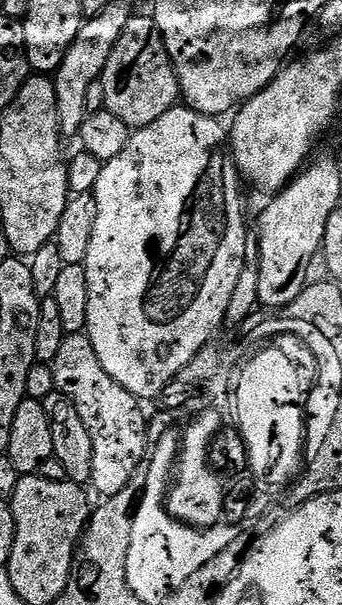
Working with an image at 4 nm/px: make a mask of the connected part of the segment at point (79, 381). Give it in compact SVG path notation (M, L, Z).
M70 333L63 339L63 347L59 347L59 355L55 355L51 368L57 384L56 392L71 399L75 411L79 411L79 419L83 419L83 424L91 435L92 492L97 492L101 499L108 499L130 488L134 484L133 476L145 457L145 448L151 445L151 435L149 439L149 429L145 426L145 413L141 410L142 402L133 397L131 391L119 387L119 383L115 383L115 379L111 379L107 371L103 371L99 355L95 355L95 347L91 347L91 339L85 333Z

